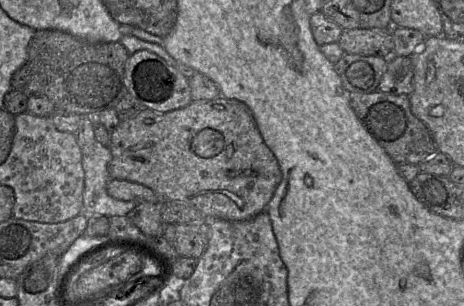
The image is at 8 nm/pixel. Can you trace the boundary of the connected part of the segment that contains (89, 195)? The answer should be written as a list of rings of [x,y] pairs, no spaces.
[[[96,141],[92,146],[83,146],[81,151],[85,174],[83,213],[126,216],[138,204],[115,199],[107,193],[107,184],[111,180],[108,165],[112,159],[109,147]]]

